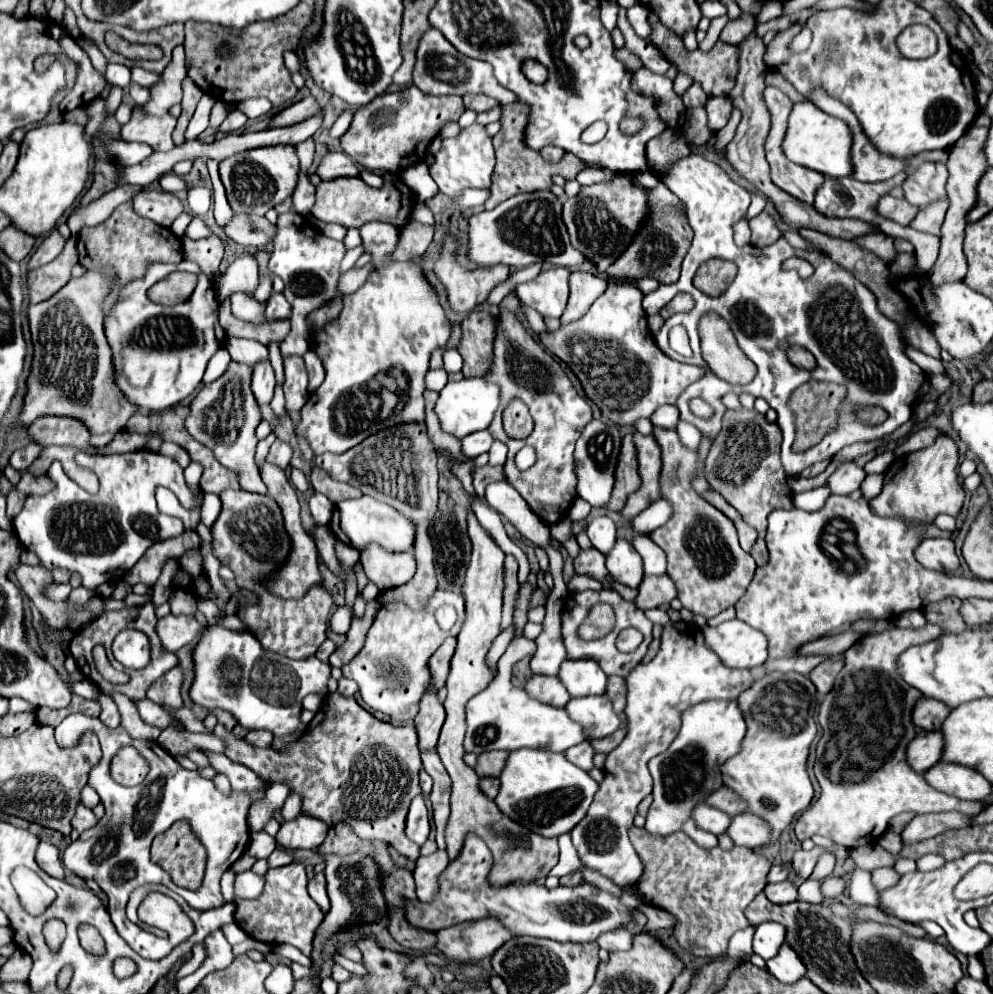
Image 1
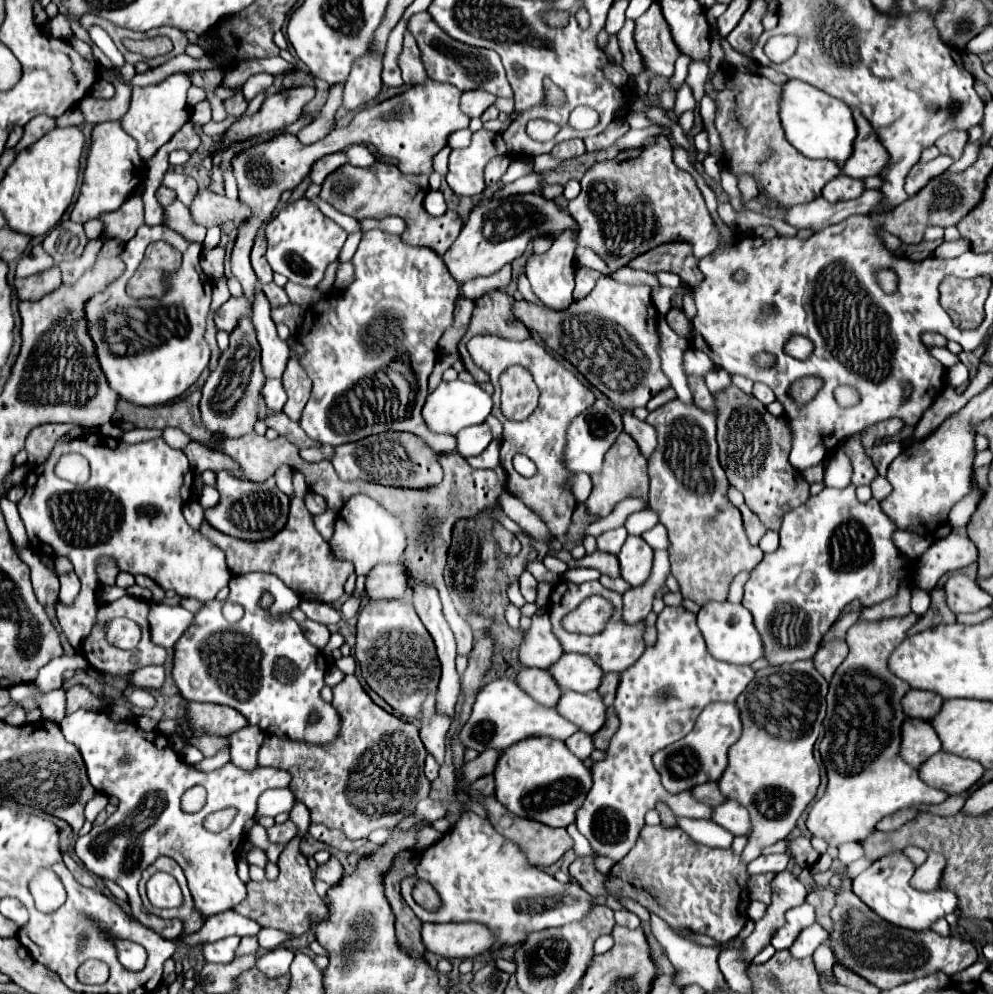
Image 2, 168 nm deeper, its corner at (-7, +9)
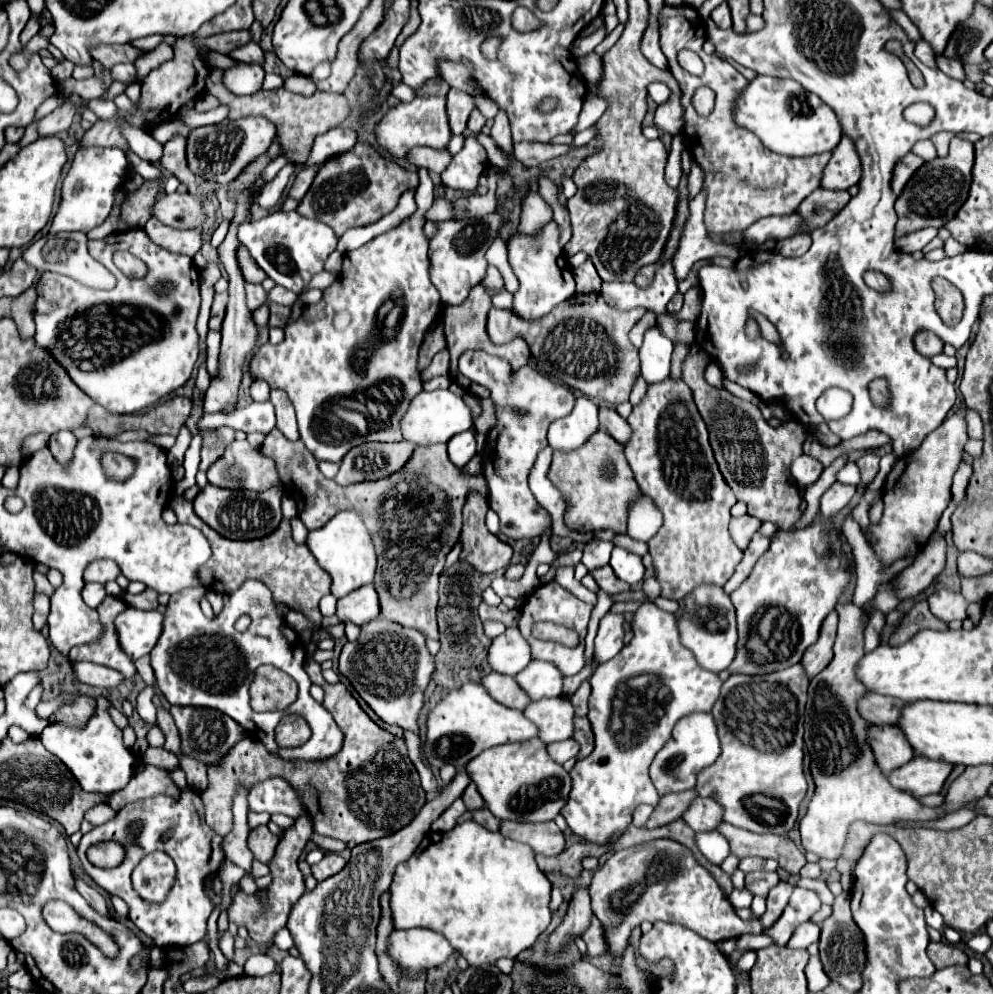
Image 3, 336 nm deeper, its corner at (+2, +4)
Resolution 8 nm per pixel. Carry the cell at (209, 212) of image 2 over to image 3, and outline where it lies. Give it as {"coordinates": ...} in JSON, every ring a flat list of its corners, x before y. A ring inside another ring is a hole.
{"coordinates":[[173,193,155,201,153,215,173,229,201,229,207,219,203,205,189,193]]}

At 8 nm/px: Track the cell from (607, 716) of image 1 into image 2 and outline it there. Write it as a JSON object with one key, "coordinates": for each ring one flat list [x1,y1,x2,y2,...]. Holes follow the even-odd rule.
{"coordinates":[[596,690,584,692,584,694,564,692,556,704,556,710,568,722,576,724,578,730,582,730,586,734,598,732,606,720,606,708]]}

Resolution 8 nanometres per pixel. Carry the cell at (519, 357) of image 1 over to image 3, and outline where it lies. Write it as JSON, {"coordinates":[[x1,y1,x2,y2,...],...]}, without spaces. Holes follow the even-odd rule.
{"coordinates":[[465,351,459,359,459,371,469,377,471,381,487,387,491,391,491,399,495,403,495,411,497,411,497,425,487,433,487,445,483,451,483,475,487,479,487,487,489,487,489,507,499,515,501,519,501,533,505,533,511,539,539,539,545,531,551,529,551,515,535,501,527,479,529,473,535,465,535,459,539,455,541,449,547,447,547,429,549,425,559,419,559,417,567,417,573,411,573,391,561,383,551,381,547,375,541,375,539,371,535,371,531,365,521,367,515,375,513,369,509,365,509,361,505,361,503,357,493,357,485,351]]}

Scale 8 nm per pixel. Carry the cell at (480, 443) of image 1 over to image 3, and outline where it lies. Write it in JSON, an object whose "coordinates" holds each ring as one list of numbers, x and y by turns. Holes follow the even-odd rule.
{"coordinates":[[465,431,465,433,459,433,459,435,451,437,449,443,447,443,447,449,449,449,451,463,455,467,465,467,471,461,471,457,477,453,473,431]]}

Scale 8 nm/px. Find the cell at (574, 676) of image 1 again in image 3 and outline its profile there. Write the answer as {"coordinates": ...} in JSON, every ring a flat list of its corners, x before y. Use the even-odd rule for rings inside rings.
{"coordinates":[[531,661,521,673,515,675,515,679,533,701,563,695,563,675,549,661]]}

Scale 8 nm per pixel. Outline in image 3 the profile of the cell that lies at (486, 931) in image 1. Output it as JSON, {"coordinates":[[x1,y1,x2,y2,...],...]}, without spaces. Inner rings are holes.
{"coordinates":[[405,929,389,937,389,953,401,969,417,973,419,969,443,965,453,953,453,947,441,933,431,929]]}

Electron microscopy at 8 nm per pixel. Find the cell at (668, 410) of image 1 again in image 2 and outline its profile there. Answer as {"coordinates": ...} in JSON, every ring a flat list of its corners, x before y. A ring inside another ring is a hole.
{"coordinates":[[666,388,666,390,660,390,656,396,654,396,654,400,650,400,648,404,646,404,646,408,648,410,656,410,656,408,660,408,662,404,666,404,666,402,670,402,670,400,674,400,676,396,674,396,674,390,672,388]]}

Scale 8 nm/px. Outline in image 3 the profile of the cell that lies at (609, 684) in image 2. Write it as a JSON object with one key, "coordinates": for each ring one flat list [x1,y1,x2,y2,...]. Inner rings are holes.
{"coordinates":[[583,681,581,687,575,691,575,695,571,697,571,703,573,703,573,707,575,707,575,713,577,713,579,717,585,717,585,715,587,715,589,695,591,695,591,685,589,685,589,681]]}

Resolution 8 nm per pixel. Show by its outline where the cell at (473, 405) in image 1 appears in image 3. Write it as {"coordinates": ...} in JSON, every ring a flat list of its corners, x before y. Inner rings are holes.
{"coordinates":[[435,389,435,391,421,391,409,405,409,411,405,413,401,421,401,433,405,441,411,441,415,445,435,445,435,443,447,443,453,435,461,431,473,429,473,417,469,405,463,401,461,395,451,393,449,389]]}

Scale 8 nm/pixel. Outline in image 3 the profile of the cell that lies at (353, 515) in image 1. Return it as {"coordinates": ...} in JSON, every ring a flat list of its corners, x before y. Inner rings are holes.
{"coordinates":[[341,511,337,513,325,527,317,529,317,531,309,531,307,535,307,547,311,549,311,553,315,555,317,563,331,573,333,577,333,585,331,585,331,593,341,599,347,593,367,585,373,581,375,577,375,569,377,569,377,551,375,551,375,543,371,533,367,531,363,517,359,511]]}

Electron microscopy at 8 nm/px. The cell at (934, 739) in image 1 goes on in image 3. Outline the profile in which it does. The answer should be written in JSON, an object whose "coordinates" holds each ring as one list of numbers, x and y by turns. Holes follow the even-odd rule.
{"coordinates":[[871,725,867,739,883,773,891,773,915,757,915,749,897,725]]}

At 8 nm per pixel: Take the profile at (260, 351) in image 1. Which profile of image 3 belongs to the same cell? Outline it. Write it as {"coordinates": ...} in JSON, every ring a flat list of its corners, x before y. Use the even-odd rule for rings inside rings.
{"coordinates":[[255,379,251,385,251,397,255,401,267,401,269,399,269,385,265,385,265,381]]}

